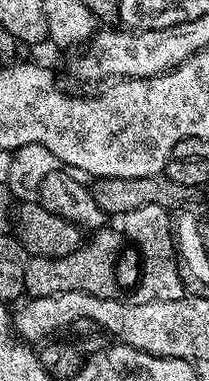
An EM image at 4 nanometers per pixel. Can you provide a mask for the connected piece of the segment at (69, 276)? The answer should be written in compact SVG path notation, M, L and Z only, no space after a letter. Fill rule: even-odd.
M106 226L98 228L92 233L93 236L81 243L75 251L67 254L63 258L43 258L42 256L30 259L27 266L27 278L25 279L25 291L30 297L46 296L47 294L59 294L67 290L79 290L87 294L95 294L95 298L103 298L104 300L118 299L117 292L117 259L121 256L121 240L123 244L123 236L116 227Z

